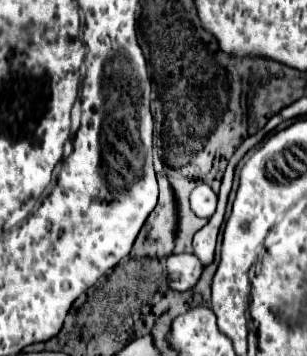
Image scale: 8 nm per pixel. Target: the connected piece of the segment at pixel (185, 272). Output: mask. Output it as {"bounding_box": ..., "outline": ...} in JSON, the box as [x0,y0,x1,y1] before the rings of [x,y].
{"bounding_box":[165,254,203,290],"outline":[[[171,254],[165,260],[167,268],[167,282],[173,290],[189,290],[197,284],[203,264],[193,254]]]}

